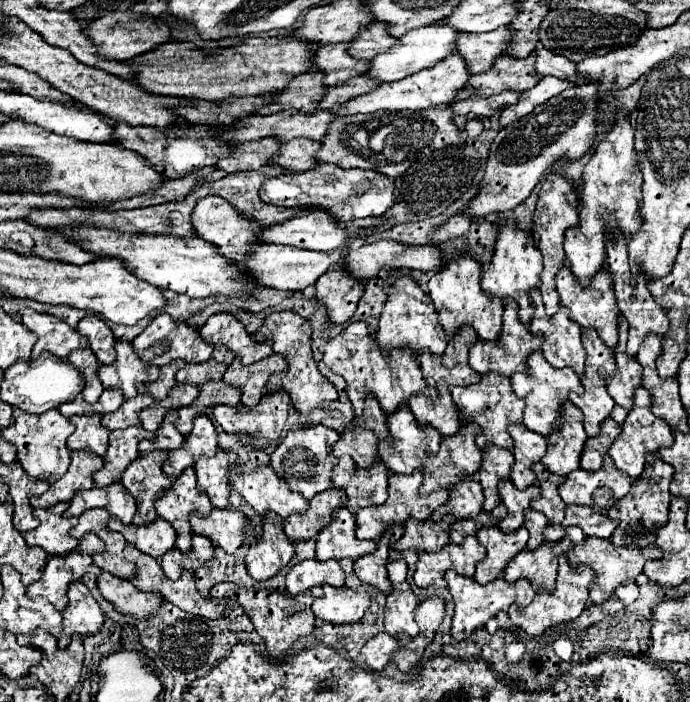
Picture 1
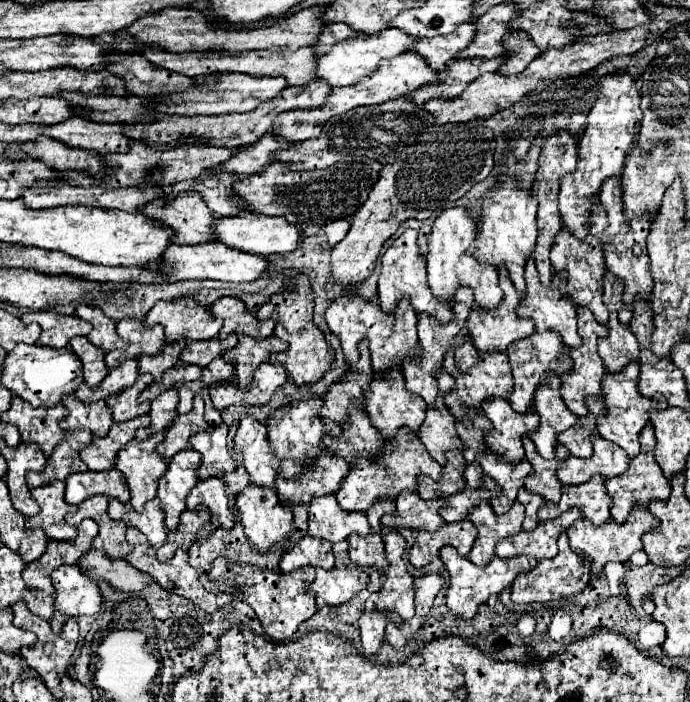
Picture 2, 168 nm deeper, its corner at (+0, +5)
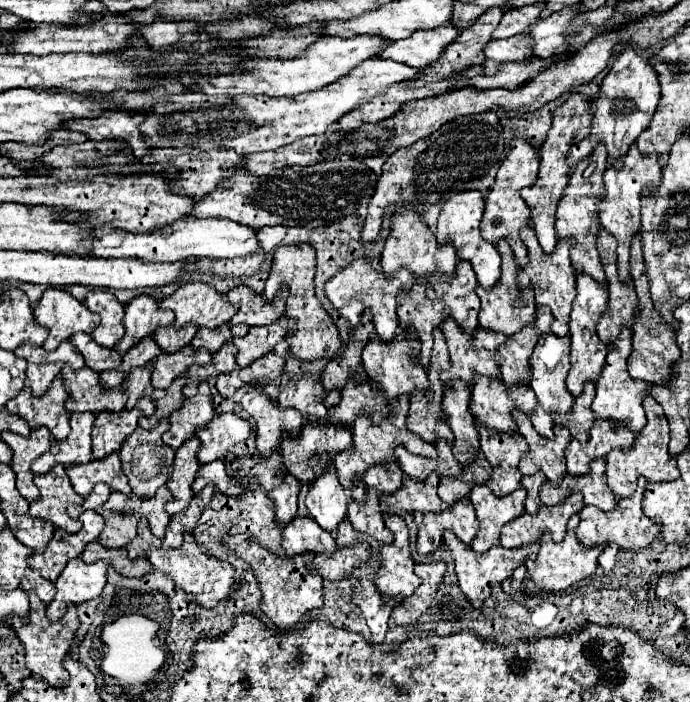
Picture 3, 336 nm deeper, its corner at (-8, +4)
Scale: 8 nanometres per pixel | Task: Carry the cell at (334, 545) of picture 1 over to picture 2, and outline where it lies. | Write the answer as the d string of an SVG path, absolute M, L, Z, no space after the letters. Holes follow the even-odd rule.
M334 495L316 497L308 509L308 533L314 539L338 543L352 533L364 537L370 533L370 525L364 513L344 513Z

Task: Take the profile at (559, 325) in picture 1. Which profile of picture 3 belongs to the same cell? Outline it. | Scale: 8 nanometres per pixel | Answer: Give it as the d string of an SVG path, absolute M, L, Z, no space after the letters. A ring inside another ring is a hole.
M524 226L522 242L528 248L528 264L522 270L518 270L518 274L520 274L518 280L520 280L522 286L530 286L534 290L536 304L548 306L552 310L552 316L554 316L552 332L558 334L558 336L564 336L564 334L568 334L570 310L572 310L572 302L576 298L576 284L574 284L576 276L574 276L574 268L572 268L572 262L570 262L572 239L558 239L556 250L552 250L552 254L544 254L540 250L540 244L538 244L538 238L536 238L536 232L532 230L532 226Z

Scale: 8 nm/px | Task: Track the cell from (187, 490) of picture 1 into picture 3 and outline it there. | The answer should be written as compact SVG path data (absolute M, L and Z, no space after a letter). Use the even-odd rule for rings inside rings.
M192 436L188 438L188 442L184 442L184 446L180 446L180 450L176 450L172 474L166 482L168 490L172 492L172 500L166 502L166 512L170 516L182 512L194 496L192 482L198 472L198 458L196 458L198 448L200 448L200 440Z

